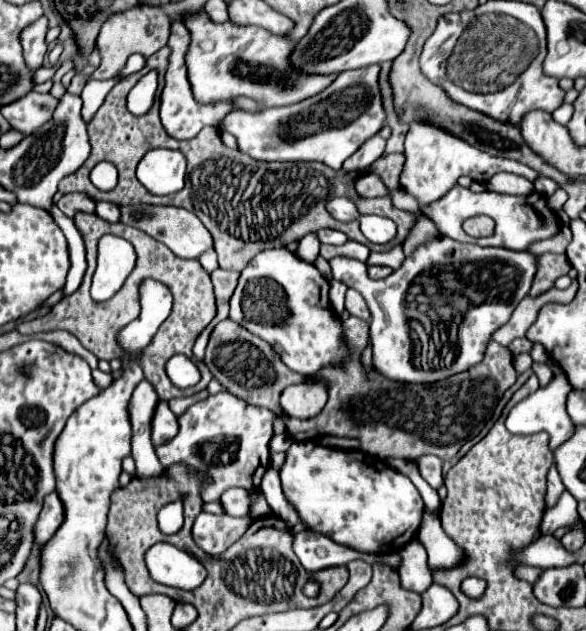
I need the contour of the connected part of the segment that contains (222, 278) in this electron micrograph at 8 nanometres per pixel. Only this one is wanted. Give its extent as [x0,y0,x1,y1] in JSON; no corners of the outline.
[209,269,239,327]

